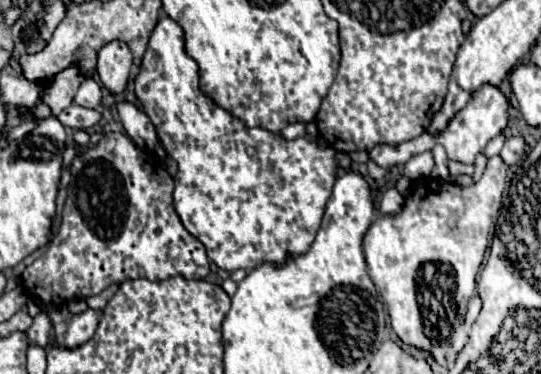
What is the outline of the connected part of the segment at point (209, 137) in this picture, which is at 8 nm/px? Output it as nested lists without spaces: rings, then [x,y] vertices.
[[[162,16],[150,36],[136,76],[136,96],[156,126],[158,140],[168,156],[178,162],[174,176],[174,208],[184,228],[204,244],[208,258],[218,268],[228,272],[238,268],[252,270],[262,262],[282,264],[286,254],[302,254],[308,250],[322,222],[330,186],[336,182],[338,152],[334,148],[320,146],[306,136],[282,140],[274,132],[248,128],[230,112],[214,106],[198,86],[198,64],[184,52],[184,30],[170,16]]]

